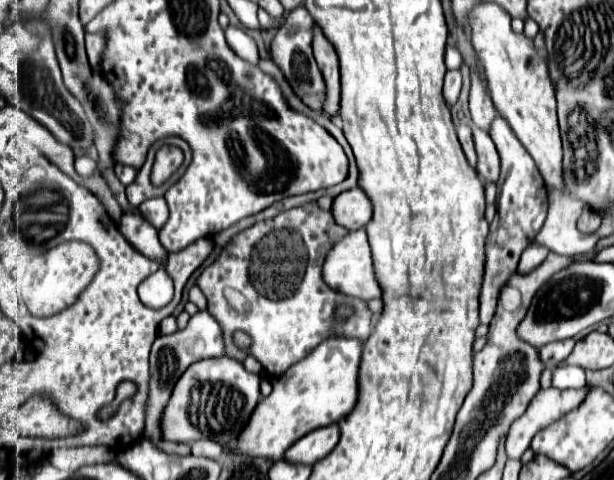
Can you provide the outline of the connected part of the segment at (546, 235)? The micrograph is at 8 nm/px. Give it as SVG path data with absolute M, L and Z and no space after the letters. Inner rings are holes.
M548 191L548 203L550 207L546 223L534 241L566 257L576 257L592 251L598 237L584 235L576 227L576 219L580 217L584 203L572 195L556 191Z

